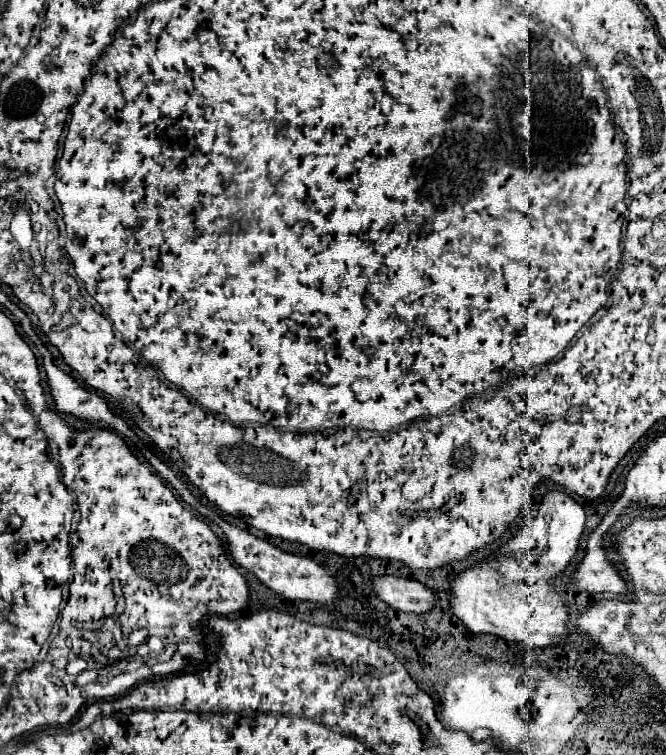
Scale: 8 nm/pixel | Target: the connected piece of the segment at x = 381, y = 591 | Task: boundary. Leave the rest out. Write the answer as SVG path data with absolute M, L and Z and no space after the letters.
M374 576L372 592L384 604L402 612L422 614L434 606L434 594L420 582L400 576Z

